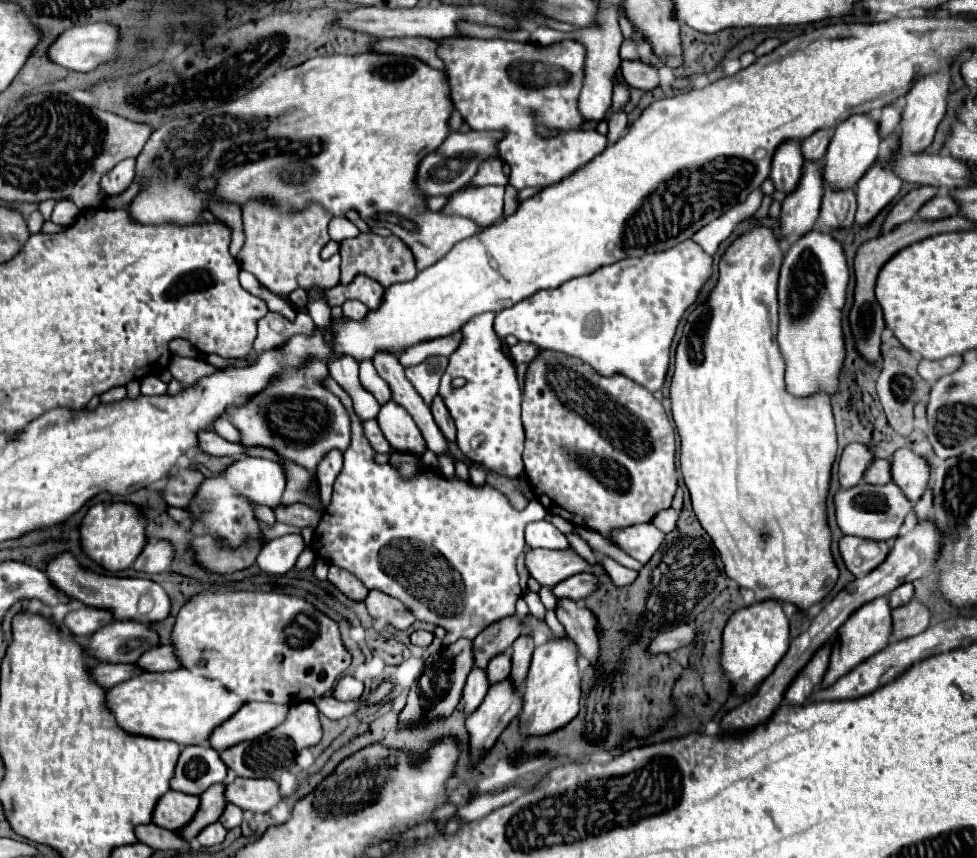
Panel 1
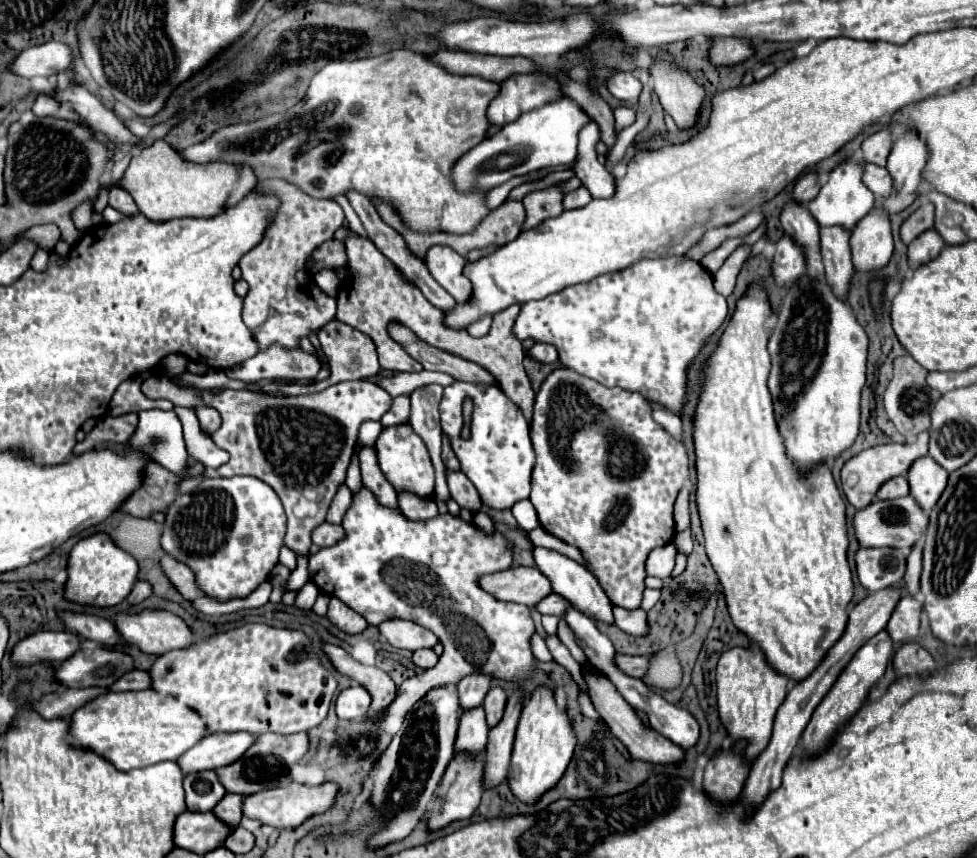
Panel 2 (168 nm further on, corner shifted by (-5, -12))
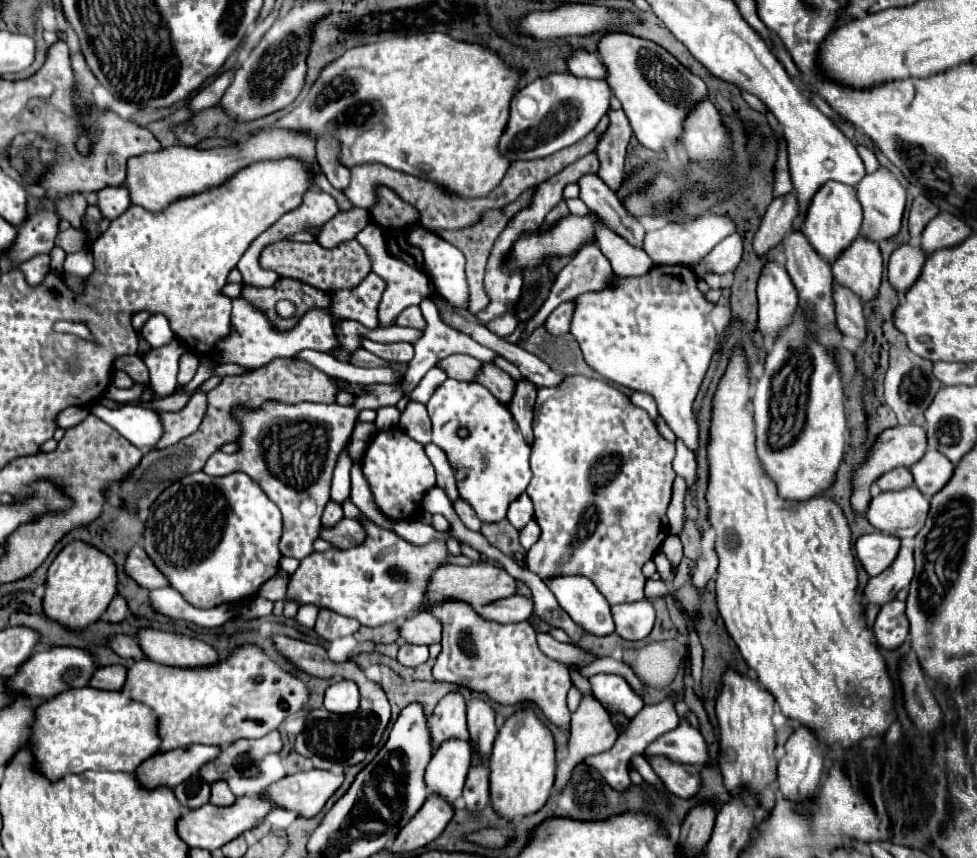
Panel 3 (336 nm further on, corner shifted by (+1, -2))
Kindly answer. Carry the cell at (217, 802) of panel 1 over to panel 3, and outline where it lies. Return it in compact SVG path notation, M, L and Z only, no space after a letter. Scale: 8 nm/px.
M218 780L212 784L212 796L210 796L210 804L214 806L230 806L234 804L234 794L230 792L228 784L224 780Z

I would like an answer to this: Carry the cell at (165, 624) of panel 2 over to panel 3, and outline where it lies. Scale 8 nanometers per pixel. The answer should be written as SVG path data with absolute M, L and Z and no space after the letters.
M146 628L138 632L138 640L144 654L164 666L202 668L218 664L218 654L214 648L196 638Z

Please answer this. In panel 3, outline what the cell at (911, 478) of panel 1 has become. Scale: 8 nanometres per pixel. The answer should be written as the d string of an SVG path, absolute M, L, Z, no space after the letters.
M928 450L916 464L910 466L910 472L918 490L926 494L926 498L932 498L952 478L954 464L938 450Z

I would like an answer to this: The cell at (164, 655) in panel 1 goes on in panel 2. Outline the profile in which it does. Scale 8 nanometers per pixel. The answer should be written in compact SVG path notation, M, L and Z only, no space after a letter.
M132 670L132 672L126 672L110 690L128 692L128 690L146 690L150 686L152 686L152 676L148 670Z

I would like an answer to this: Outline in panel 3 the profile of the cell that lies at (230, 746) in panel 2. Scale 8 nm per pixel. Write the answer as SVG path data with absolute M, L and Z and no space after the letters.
M188 746L186 750L170 750L170 754L154 754L138 766L138 784L144 790L162 786L174 790L174 786L190 778L190 774L198 774L202 762L216 758L220 750L220 746Z

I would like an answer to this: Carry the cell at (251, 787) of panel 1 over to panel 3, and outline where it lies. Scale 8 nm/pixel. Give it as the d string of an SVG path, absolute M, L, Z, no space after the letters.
M328 770L298 772L262 790L278 808L296 810L304 818L316 816L328 798L342 786L344 776Z

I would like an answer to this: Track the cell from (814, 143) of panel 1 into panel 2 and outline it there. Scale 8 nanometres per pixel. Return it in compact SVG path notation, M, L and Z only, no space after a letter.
M806 172L806 174L802 174L802 176L796 180L794 200L796 200L796 202L802 202L802 204L808 204L818 192L820 192L818 174L816 174L816 172Z

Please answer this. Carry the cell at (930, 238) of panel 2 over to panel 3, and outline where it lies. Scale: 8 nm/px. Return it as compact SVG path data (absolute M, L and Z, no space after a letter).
M906 244L892 252L888 262L888 282L898 296L906 294L906 290L918 280L924 260L926 256L918 246Z

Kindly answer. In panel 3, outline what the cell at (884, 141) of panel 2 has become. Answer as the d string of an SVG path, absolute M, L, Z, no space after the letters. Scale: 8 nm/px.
M858 146L858 154L860 154L860 158L864 160L866 174L872 174L872 172L876 172L876 170L880 168L880 162L878 162L878 158L876 158L876 156L874 156L874 152L870 152L868 148L864 148L864 146Z

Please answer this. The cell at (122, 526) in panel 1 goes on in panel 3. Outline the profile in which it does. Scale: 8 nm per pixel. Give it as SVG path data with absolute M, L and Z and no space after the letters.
M86 542L68 544L48 568L46 592L44 592L44 614L46 618L58 622L66 630L82 632L86 626L94 624L108 608L116 596L116 566L112 558L96 550Z

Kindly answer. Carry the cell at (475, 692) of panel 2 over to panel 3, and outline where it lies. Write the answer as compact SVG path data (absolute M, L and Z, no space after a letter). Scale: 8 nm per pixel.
M460 692L446 694L428 718L432 750L438 750L446 740L468 740L466 702Z

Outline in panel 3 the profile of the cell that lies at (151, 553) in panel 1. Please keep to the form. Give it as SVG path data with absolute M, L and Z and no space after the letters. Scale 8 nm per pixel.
M116 596L116 598L110 602L104 618L106 618L110 624L116 624L116 622L122 622L122 620L126 618L126 614L128 614L128 610L126 610L126 600Z

